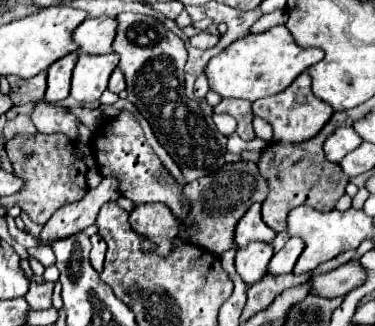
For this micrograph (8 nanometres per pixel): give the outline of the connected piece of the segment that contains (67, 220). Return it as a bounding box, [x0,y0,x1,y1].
[40,176,118,240]

